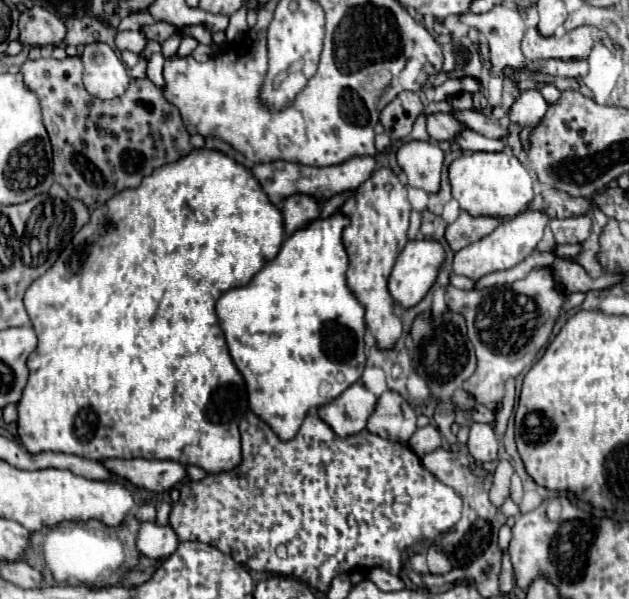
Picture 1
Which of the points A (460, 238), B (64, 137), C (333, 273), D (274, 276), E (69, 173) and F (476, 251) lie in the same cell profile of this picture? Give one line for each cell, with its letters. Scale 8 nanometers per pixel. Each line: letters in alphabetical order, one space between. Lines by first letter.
A
B E
C D
F

